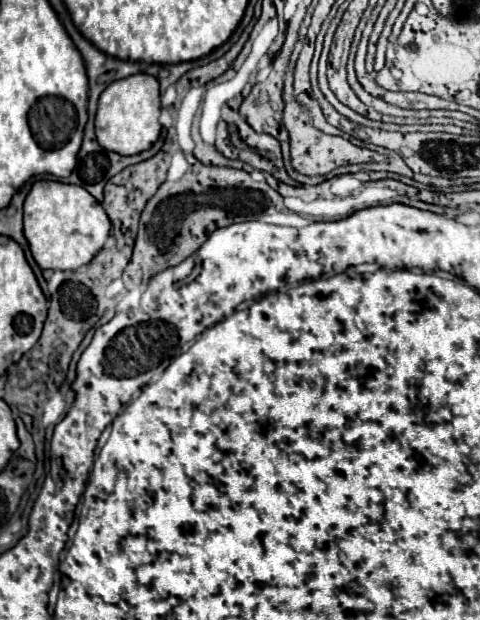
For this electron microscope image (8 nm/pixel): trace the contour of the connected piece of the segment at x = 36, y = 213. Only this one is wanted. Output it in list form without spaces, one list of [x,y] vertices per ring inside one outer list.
[[[42,179],[32,185],[24,201],[24,235],[40,269],[74,271],[82,265],[88,265],[92,257],[104,247],[108,233],[108,215],[92,195],[82,191],[82,187],[50,179]]]

